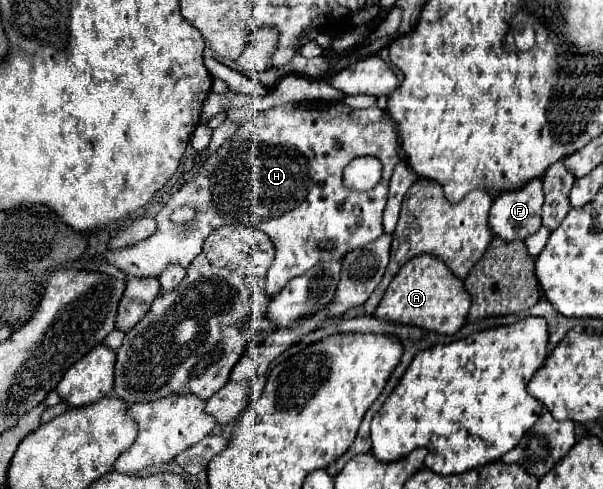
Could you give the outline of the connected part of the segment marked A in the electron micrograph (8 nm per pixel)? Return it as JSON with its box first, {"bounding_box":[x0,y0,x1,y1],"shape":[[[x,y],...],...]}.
{"bounding_box":[375,254,471,334],"shape":[[[421,254],[403,264],[401,270],[395,274],[375,310],[375,316],[421,326],[439,334],[453,334],[467,322],[469,308],[471,308],[471,294],[467,292],[463,280],[457,278],[441,258],[435,258],[431,254]]]}

